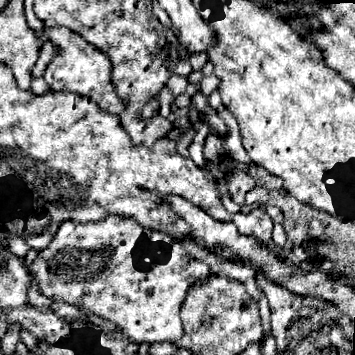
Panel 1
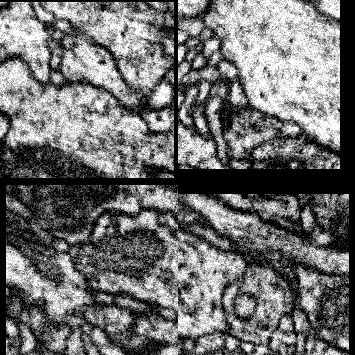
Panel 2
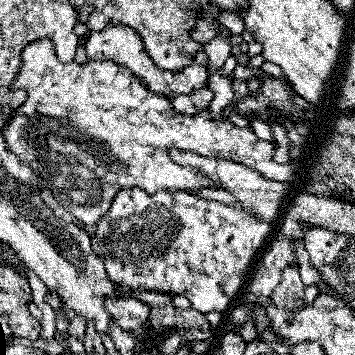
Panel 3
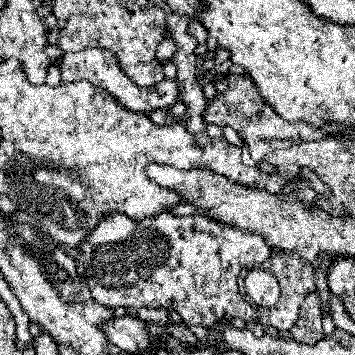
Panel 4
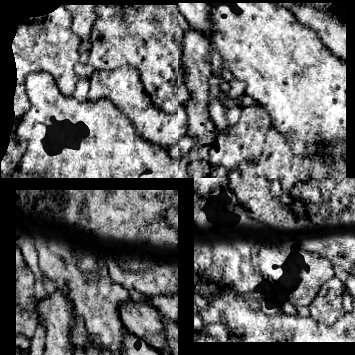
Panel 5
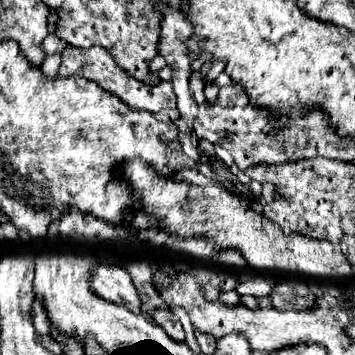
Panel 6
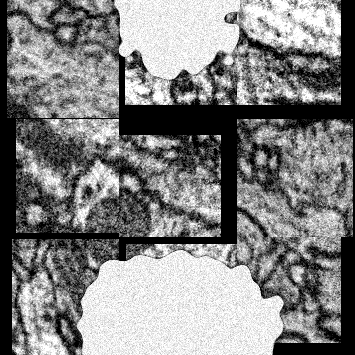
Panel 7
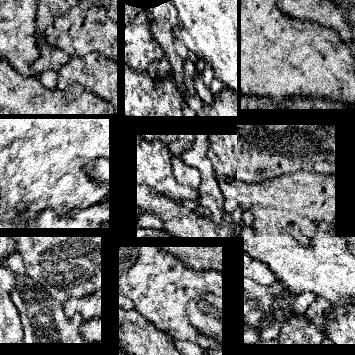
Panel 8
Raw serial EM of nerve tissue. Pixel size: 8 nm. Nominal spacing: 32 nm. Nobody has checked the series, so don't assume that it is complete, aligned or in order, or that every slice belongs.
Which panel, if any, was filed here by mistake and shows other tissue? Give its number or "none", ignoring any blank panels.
none

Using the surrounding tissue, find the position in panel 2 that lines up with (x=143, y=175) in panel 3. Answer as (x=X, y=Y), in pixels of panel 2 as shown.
(x=126, y=197)

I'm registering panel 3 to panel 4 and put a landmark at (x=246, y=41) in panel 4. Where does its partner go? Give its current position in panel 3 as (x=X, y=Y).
(x=275, y=38)

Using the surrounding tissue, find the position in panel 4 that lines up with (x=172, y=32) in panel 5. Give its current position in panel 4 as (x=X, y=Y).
(x=142, y=14)

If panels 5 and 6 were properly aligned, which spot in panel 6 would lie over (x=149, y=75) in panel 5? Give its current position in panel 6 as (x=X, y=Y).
(x=124, y=57)

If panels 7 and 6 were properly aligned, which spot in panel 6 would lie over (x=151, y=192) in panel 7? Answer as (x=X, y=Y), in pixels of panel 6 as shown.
(x=156, y=226)

